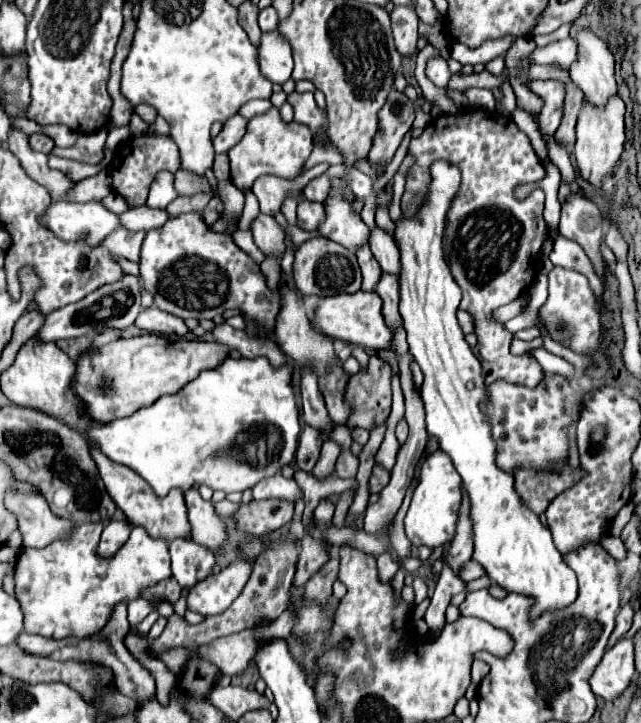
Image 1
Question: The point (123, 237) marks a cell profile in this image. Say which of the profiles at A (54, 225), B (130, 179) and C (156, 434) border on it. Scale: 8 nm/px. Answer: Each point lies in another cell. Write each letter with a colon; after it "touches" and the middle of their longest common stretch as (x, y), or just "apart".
A: touches (110, 233)
B: apart
C: apart

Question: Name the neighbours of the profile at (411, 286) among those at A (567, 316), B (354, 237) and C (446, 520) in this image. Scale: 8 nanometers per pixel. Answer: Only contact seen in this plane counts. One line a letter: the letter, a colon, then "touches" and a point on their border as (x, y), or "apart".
A: apart
B: apart
C: touches (452, 465)

